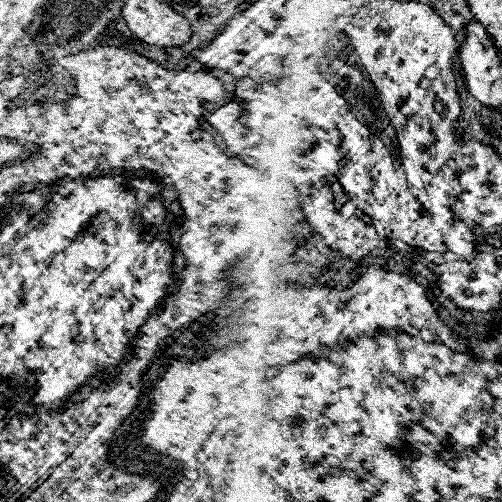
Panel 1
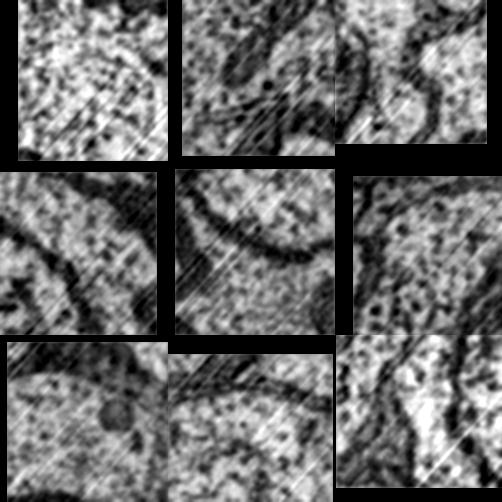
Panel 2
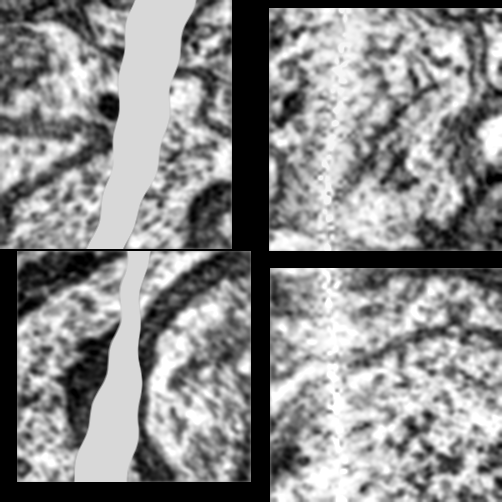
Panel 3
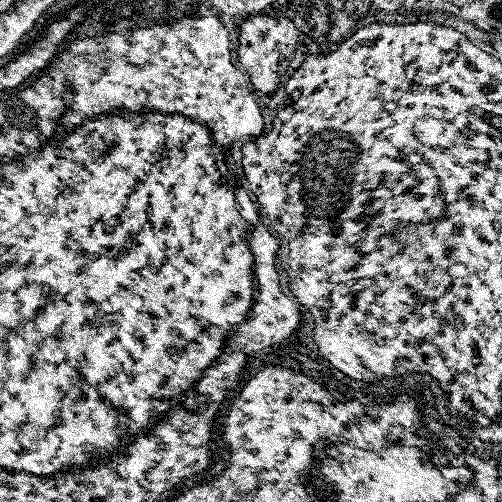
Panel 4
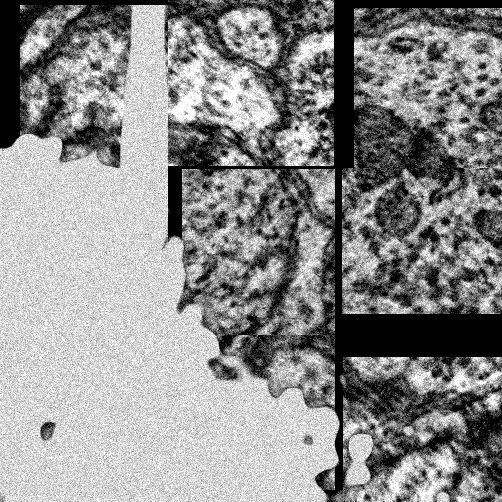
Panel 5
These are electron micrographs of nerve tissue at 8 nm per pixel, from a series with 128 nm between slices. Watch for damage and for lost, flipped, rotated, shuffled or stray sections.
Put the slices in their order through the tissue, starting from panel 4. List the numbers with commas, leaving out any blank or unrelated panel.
4, 5, 2, 1, 3

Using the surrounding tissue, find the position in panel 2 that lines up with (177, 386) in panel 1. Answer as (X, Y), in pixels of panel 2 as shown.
(141, 217)

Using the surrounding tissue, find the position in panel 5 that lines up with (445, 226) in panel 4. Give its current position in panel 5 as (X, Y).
(469, 209)

